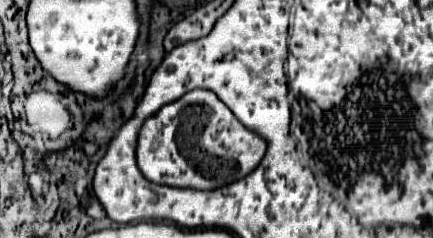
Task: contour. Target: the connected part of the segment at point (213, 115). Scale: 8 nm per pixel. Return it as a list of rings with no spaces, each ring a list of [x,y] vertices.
[[[193,89],[143,121],[137,137],[137,167],[151,181],[169,187],[213,191],[247,177],[263,159],[265,141],[245,129],[213,91]]]

